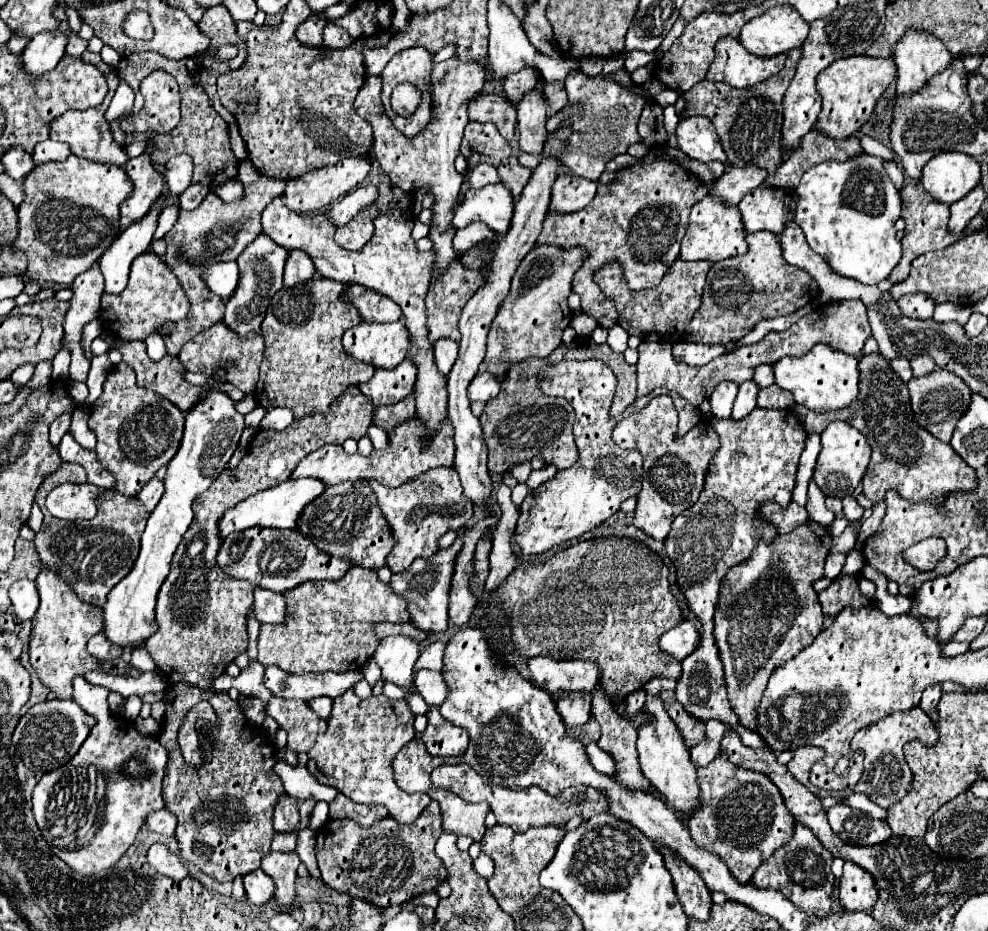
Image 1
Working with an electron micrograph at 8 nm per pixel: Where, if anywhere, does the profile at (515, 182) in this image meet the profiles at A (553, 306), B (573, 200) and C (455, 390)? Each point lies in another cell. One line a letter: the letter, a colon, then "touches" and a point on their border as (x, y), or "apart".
A: apart
B: apart
C: touches (525, 185)

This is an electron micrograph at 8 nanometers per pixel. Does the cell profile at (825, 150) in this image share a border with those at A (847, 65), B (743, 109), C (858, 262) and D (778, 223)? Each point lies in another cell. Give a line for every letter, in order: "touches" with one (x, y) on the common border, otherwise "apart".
A: touches (829, 137)
B: touches (778, 166)
C: touches (825, 161)
D: touches (779, 186)

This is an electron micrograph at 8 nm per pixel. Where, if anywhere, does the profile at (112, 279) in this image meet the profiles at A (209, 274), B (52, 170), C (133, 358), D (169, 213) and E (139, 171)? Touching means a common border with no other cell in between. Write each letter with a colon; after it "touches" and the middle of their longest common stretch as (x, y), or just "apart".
A: apart
B: touches (107, 247)
C: apart
D: touches (156, 222)
E: touches (141, 218)

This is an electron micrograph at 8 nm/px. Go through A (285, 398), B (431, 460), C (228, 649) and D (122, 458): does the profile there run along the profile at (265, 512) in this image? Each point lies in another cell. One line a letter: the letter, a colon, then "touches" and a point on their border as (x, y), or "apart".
A: apart
B: touches (310, 476)
C: touches (245, 499)
D: apart

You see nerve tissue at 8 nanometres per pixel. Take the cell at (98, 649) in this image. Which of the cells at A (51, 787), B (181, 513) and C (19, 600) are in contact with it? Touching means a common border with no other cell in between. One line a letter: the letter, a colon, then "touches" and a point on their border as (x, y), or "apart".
A: apart
B: touches (111, 642)
C: apart

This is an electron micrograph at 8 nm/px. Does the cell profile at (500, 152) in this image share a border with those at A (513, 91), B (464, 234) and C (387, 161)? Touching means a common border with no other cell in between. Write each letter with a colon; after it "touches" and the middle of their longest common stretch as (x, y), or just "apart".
A: apart
B: apart
C: touches (462, 136)

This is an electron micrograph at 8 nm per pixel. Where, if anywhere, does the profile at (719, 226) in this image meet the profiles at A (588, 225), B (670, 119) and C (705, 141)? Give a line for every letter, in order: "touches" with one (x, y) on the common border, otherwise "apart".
A: touches (687, 223)
B: apart
C: apart

